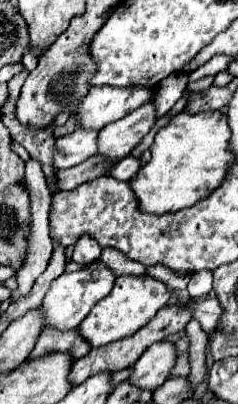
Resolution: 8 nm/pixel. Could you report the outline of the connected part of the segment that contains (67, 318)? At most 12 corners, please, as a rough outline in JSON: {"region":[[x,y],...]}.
{"region":[[101,260],[53,280],[45,324],[77,328],[111,292]]}

